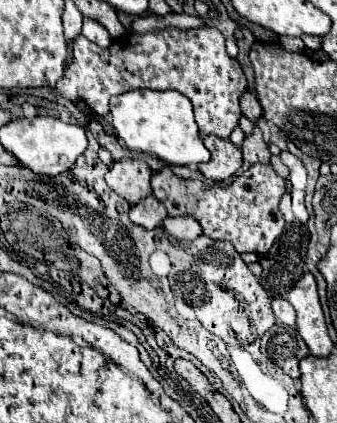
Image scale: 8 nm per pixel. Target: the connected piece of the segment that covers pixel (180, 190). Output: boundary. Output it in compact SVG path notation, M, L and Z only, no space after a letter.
M253 164L229 184L207 184L203 180L185 180L165 166L151 178L153 196L159 198L169 216L193 216L205 236L213 240L229 240L239 254L265 254L285 228L279 200L287 192L285 180L269 164Z

